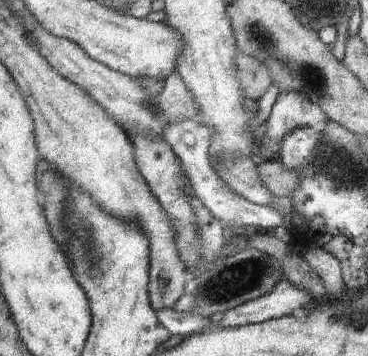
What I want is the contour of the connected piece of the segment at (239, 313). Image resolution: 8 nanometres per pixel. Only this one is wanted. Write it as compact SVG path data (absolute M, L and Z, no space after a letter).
M281 279L269 295L243 303L231 311L225 311L219 327L233 329L233 327L243 327L243 325L273 321L279 317L291 317L295 309L301 309L305 305L311 307L313 297L305 289L291 285L287 279Z

